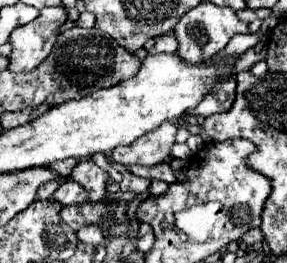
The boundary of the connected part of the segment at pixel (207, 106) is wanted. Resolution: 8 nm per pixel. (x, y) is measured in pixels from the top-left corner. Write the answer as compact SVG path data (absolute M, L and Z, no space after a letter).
M230 76L226 82L222 82L214 90L210 90L206 94L206 98L200 102L200 106L190 110L190 114L206 118L206 116L212 116L218 112L226 112L234 102L234 92L236 92L236 78Z

